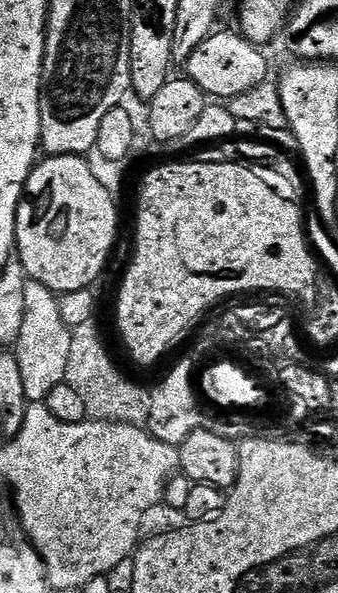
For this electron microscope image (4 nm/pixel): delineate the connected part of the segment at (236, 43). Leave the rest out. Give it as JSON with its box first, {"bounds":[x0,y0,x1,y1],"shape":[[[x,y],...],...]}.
{"bounds":[185,33,268,100],"shape":[[[212,33],[210,38],[201,43],[187,57],[185,63],[186,77],[201,87],[203,93],[215,100],[226,100],[233,96],[241,96],[241,92],[249,92],[257,84],[268,81],[267,62],[254,43],[248,42],[240,33]]]}

